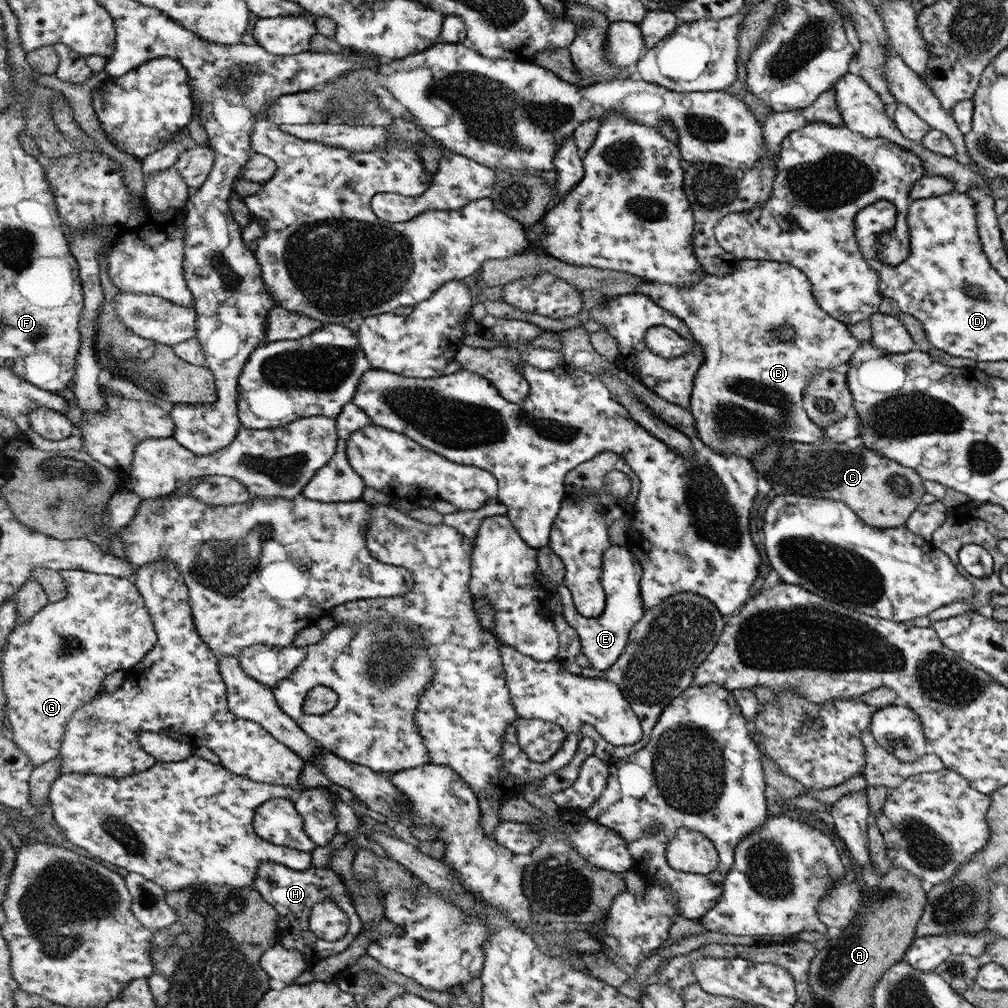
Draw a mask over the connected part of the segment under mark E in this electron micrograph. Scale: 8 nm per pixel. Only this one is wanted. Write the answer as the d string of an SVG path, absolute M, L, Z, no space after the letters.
M611 546L603 556L603 589L606 592L606 608L599 617L584 617L576 608L569 588L556 587L562 603L562 616L578 633L581 653L588 657L592 669L599 671L610 668L618 662L630 644L631 628L643 618L646 610L640 582L643 578L643 565L627 546Z

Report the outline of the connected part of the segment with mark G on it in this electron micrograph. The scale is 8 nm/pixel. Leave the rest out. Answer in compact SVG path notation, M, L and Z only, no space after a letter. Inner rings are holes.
M85 570L62 573L69 586L69 597L60 603L51 603L31 621L20 620L9 636L3 659L8 720L12 723L18 747L28 754L36 767L51 763L61 756L71 720L82 707L107 692L105 680L115 672L131 671L159 643L159 632L151 609L135 579Z

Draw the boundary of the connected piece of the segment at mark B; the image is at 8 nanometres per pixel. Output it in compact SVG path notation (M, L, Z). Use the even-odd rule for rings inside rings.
M743 260L739 261L738 268L734 268L734 272L726 273L726 276L715 276L708 274L707 278L702 280L700 284L694 284L692 288L680 288L680 286L672 286L670 284L660 284L651 281L642 282L642 286L634 293L639 293L650 297L660 309L668 311L668 313L680 317L683 323L690 328L690 333L696 341L701 342L704 347L703 364L699 368L694 380L694 390L691 392L691 406L689 412L695 418L695 429L697 430L697 438L695 441L699 443L711 445L715 449L716 454L728 456L734 454L736 456L747 458L748 460L755 458L761 450L771 442L777 440L790 440L804 444L812 444L824 442L826 429L812 421L808 416L807 410L803 406L803 395L806 393L808 379L816 374L818 370L832 370L838 368L841 364L846 363L856 351L859 350L860 341L851 332L849 325L844 321L832 318L831 314L820 309L819 302L816 301L814 288L810 278L802 270L795 268L795 265L776 262L772 260ZM778 327L792 327L794 331L794 339L792 341L780 341L778 338Z

